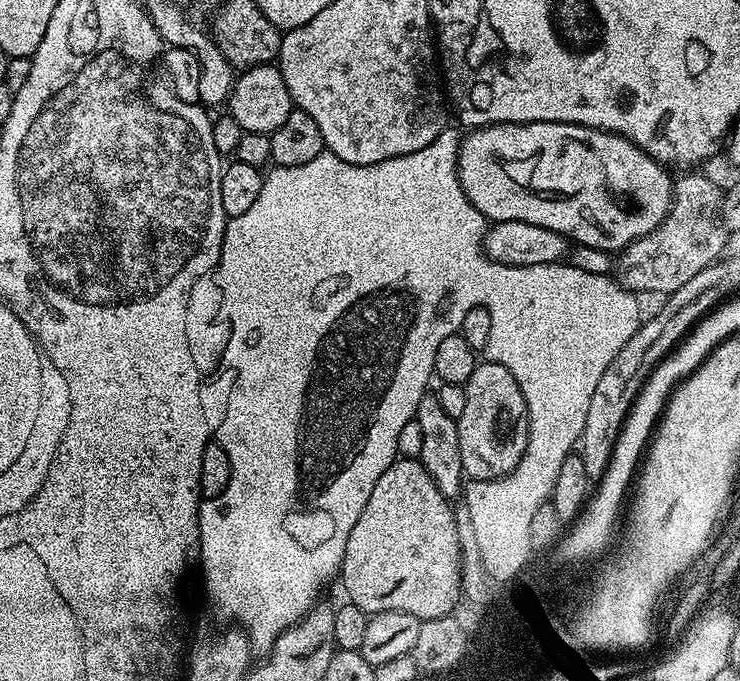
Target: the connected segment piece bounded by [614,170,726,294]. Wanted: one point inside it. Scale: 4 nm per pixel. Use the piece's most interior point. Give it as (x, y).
(691, 236)

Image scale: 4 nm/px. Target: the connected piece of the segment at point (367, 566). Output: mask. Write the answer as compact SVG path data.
M397 458L390 467L374 482L374 490L370 490L370 498L366 498L366 506L362 506L362 514L358 514L358 522L354 522L354 530L350 530L350 538L346 538L346 554L344 561L340 563L339 579L344 579L344 588L348 591L347 599L354 606L358 606L363 612L375 614L378 612L401 612L402 614L414 614L419 620L430 618L442 618L453 615L457 610L456 603L462 600L460 590L460 540L458 530L455 529L453 505L449 499L440 493L434 486L434 482L426 470L416 458Z

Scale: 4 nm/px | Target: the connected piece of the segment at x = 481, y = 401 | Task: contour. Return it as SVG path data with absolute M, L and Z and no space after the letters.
M503 362L497 364L477 363L474 374L470 374L467 384L464 385L466 406L462 409L460 419L456 421L458 430L458 450L462 458L465 477L471 480L494 480L510 474L519 464L527 446L528 434L528 403L522 398L522 390L506 370Z

